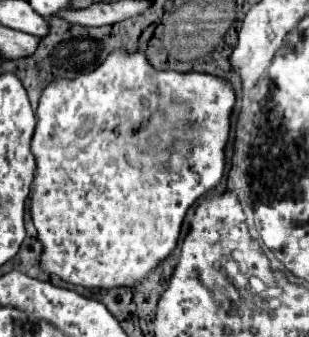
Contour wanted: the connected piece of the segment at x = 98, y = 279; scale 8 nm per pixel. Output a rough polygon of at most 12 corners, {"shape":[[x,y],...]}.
{"shape":[[115,51],[47,87],[41,269],[133,287],[223,176],[235,93]]}

